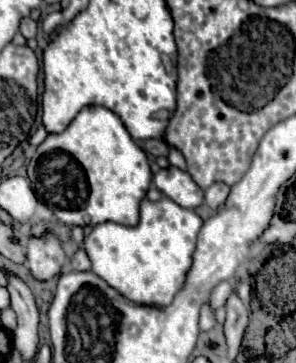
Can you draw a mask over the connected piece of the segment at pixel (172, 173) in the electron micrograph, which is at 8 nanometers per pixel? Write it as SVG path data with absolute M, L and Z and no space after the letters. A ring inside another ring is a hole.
M170 165L168 169L160 169L154 175L154 185L166 197L188 209L196 209L204 201L204 191L194 183L194 179L186 171L174 165Z

